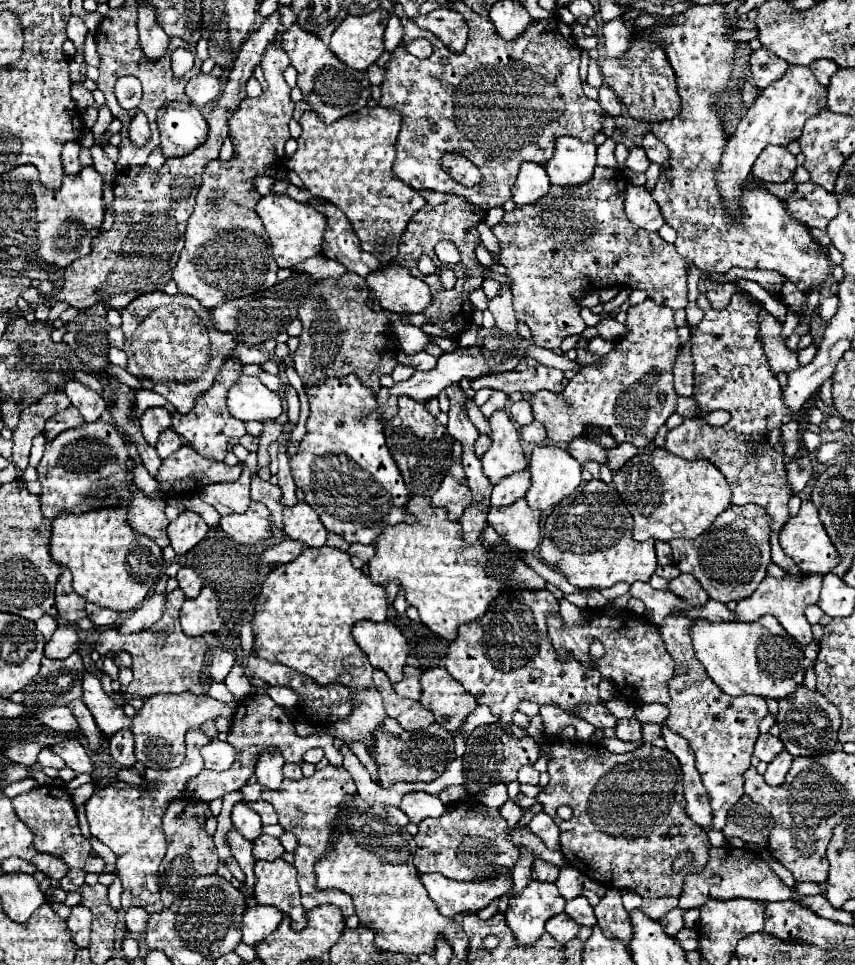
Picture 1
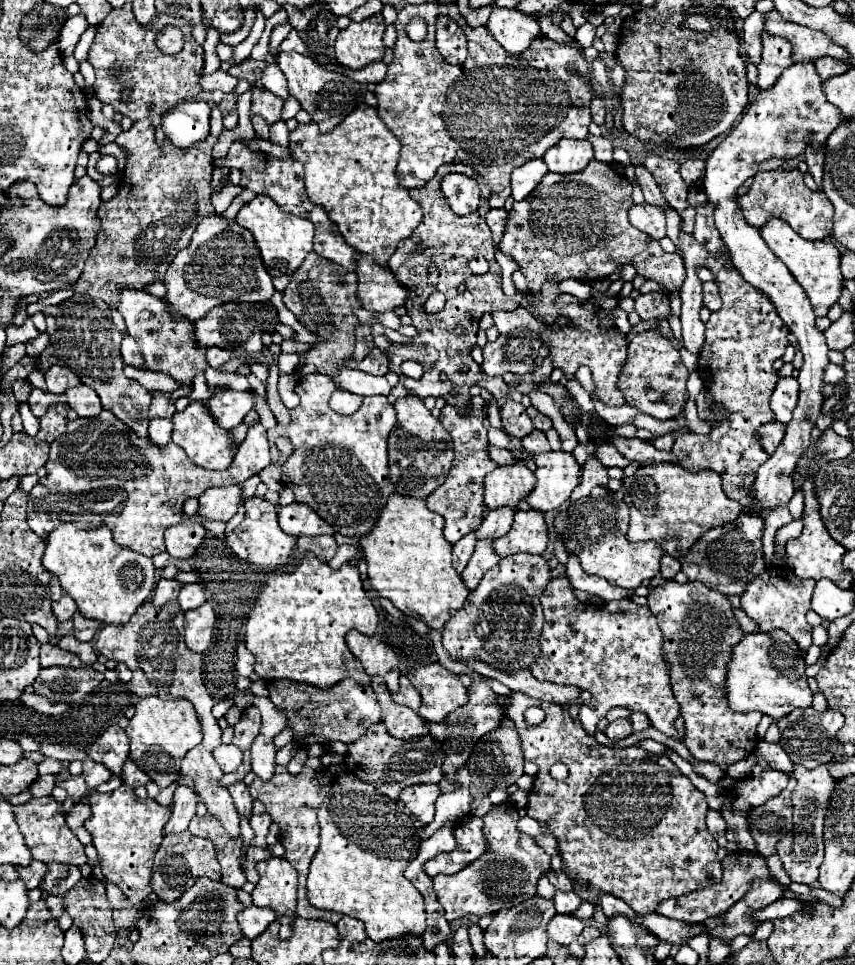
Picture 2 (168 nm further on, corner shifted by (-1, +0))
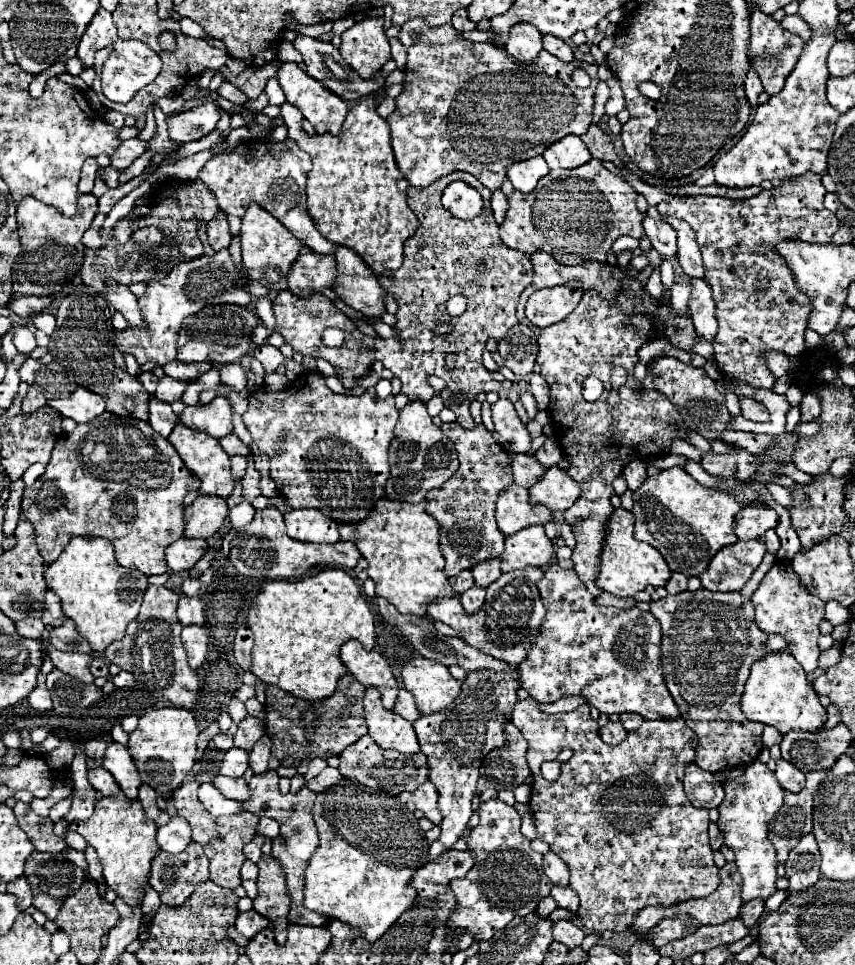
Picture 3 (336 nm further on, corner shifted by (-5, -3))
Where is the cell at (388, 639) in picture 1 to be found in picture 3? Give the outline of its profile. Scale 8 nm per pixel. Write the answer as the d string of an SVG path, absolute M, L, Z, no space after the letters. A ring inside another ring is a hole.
M348 641L340 649L340 659L358 683L364 687L376 687L382 693L382 705L386 709L394 707L400 687L392 675L390 665L380 653L366 651L358 641Z

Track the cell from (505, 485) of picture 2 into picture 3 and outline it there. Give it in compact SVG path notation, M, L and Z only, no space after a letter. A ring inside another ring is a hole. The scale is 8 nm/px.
M512 483L498 497L496 521L500 531L510 537L524 527L546 525L548 521L554 521L554 515L546 507L532 507L528 501L528 489L522 489Z

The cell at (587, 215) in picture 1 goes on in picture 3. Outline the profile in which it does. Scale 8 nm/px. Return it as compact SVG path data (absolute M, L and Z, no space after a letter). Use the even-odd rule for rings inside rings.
M598 159L588 161L582 167L576 169L556 169L550 171L546 177L542 177L532 193L518 193L514 191L508 197L508 211L504 221L500 223L500 239L510 247L518 249L526 255L544 251L550 253L558 263L562 265L582 265L588 259L596 259L600 263L606 263L606 255L612 247L612 243L622 237L630 235L640 239L642 227L640 221L644 215L636 209L636 191L618 175L612 175Z

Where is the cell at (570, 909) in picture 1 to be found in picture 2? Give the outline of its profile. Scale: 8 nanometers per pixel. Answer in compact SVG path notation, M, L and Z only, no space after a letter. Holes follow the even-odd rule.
M556 892L554 906L558 914L572 914L582 904L582 898L576 892Z

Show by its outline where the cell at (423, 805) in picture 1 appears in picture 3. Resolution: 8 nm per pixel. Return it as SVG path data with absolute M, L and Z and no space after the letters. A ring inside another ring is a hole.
M430 781L418 785L418 789L414 789L412 792L402 792L397 799L402 804L404 801L412 801L416 805L416 809L424 811L424 817L430 819L434 825L442 823L442 815L438 811L438 791L434 789L434 785Z

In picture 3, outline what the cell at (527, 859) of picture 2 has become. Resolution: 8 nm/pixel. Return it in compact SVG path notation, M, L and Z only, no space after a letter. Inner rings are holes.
M490 799L480 803L478 815L480 823L466 837L476 861L464 879L450 883L458 905L448 927L450 932L468 931L476 941L482 941L490 939L494 931L504 929L514 917L534 913L540 899L550 895L554 883L550 883L542 871L542 855L532 851L530 839L520 833L520 815L514 807L500 799Z

